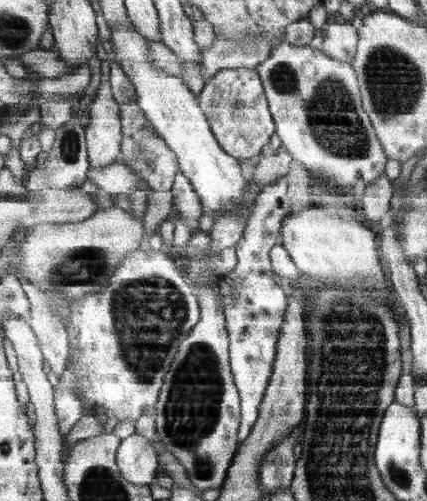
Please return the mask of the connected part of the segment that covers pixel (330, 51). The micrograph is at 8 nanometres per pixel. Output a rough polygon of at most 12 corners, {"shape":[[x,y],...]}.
{"shape":[[348,22],[322,27],[320,51],[352,61],[357,29]]}

